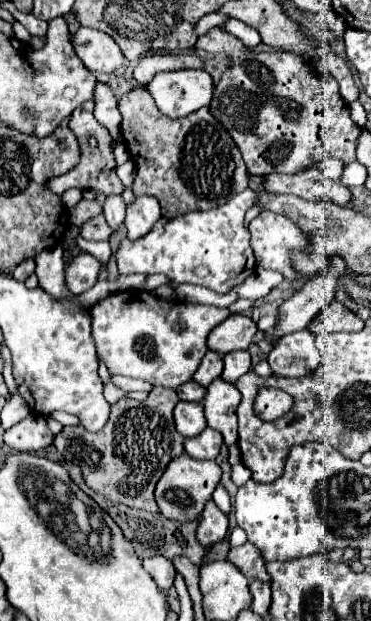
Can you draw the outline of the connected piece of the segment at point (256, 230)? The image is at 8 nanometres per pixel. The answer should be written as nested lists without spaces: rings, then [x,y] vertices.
[[[262,212],[250,222],[250,234],[250,244],[258,266],[282,272],[288,280],[298,278],[290,266],[288,254],[294,248],[306,250],[308,242],[292,220],[274,212]]]

